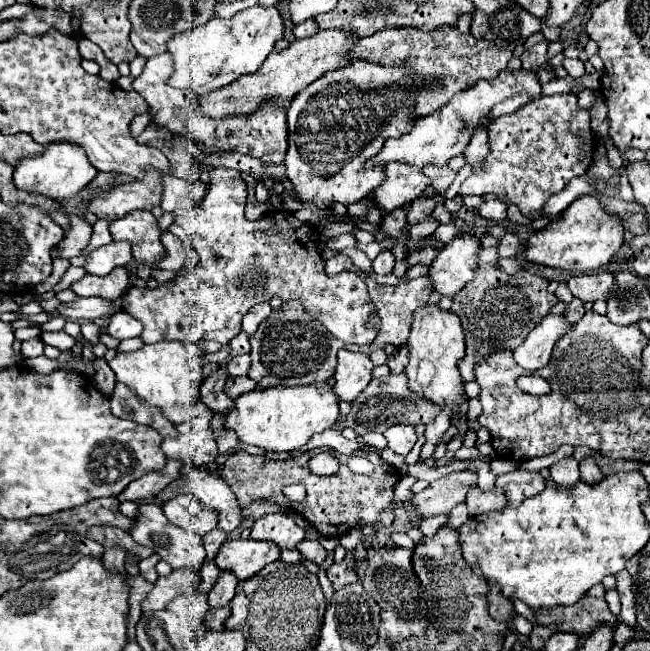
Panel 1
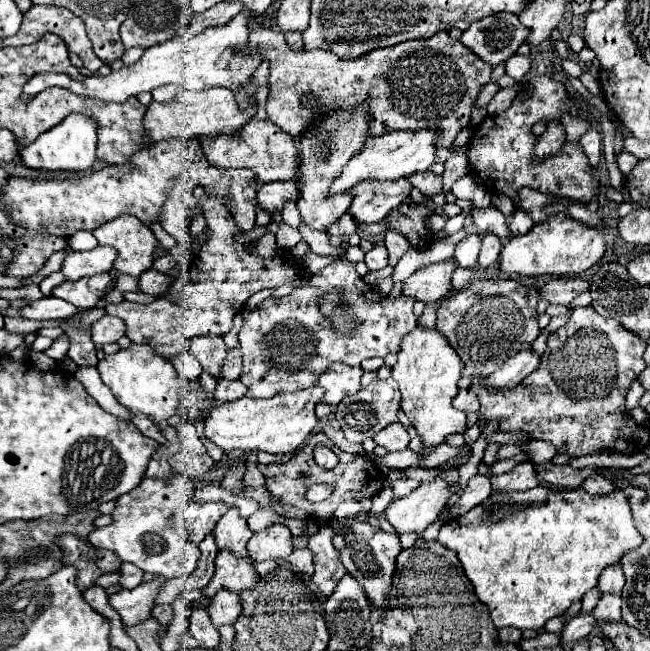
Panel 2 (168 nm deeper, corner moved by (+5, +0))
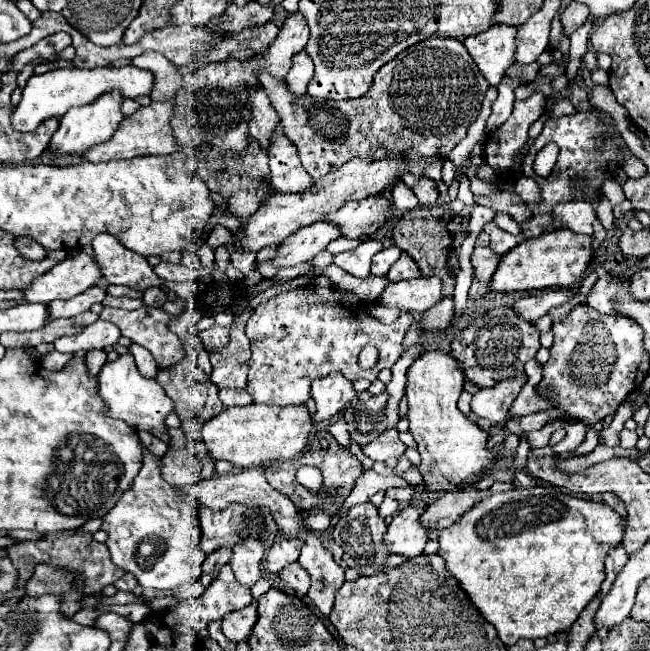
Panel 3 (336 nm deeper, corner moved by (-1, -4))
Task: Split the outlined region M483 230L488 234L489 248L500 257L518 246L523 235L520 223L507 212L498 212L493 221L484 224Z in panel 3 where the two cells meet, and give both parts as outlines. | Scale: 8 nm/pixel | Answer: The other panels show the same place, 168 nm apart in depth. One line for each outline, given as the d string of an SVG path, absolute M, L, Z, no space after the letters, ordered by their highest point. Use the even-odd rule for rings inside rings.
M498 212L494 215L493 221L496 222L502 230L506 230L506 232L510 232L512 235L522 237L523 231L521 230L520 223L513 220L507 212Z
M488 221L487 224L484 224L483 230L483 232L488 234L489 248L500 257L512 251L512 248L518 246L521 240L520 236L515 236L510 234L510 232L506 232L506 230L502 230L494 221Z

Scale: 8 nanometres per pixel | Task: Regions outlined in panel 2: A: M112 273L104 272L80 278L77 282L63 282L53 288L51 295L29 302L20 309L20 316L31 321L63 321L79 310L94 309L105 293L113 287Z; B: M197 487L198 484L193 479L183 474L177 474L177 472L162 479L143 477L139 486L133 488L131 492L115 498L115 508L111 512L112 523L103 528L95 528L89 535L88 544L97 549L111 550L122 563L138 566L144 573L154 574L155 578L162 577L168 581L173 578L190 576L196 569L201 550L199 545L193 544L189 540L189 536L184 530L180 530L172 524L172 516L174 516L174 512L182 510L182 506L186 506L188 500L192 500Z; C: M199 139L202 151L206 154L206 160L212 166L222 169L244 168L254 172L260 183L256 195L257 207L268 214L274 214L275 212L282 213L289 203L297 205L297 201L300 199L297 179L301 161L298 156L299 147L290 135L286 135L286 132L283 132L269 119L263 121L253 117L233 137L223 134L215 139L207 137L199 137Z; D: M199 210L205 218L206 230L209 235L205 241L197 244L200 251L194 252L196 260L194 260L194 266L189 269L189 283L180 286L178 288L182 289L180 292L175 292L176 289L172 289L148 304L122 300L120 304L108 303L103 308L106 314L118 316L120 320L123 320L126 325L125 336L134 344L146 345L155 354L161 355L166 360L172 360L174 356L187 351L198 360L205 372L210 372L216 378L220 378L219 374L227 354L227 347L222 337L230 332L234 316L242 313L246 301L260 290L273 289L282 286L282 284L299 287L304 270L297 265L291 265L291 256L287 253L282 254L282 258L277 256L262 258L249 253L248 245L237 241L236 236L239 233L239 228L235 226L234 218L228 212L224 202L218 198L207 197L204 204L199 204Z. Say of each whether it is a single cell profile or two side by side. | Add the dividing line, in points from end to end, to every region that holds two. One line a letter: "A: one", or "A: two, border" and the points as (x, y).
A: two, border (51, 295), (53, 294), (56, 297), (65, 299), (78, 310)
B: one
C: two, border (296, 179), (274, 180), (260, 184)
D: two, border (221, 337), (215, 334), (197, 335), (188, 342), (187, 351)

